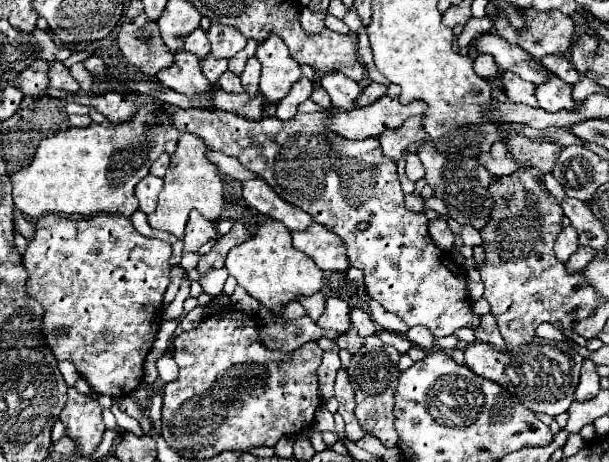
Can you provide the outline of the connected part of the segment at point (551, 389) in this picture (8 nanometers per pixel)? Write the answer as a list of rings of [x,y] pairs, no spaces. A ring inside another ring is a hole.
[[[533,337],[529,343],[513,351],[497,351],[487,343],[471,343],[465,349],[465,365],[479,377],[491,379],[515,395],[527,409],[547,413],[551,417],[563,413],[573,403],[573,393],[579,383],[583,357],[565,341]]]

